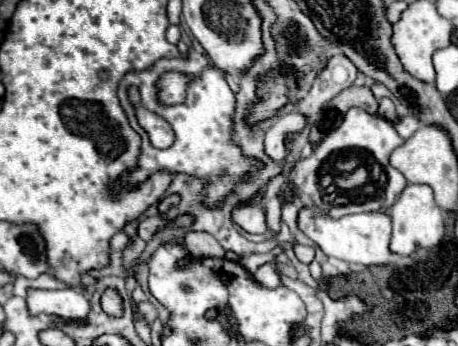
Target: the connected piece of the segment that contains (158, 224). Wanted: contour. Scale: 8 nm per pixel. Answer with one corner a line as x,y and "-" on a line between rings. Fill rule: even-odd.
162,216
142,218
142,220
138,222
138,230
136,230
136,234
138,234
142,240
148,242
148,240
154,236
154,232
160,230
164,224
166,224
166,218
162,218

